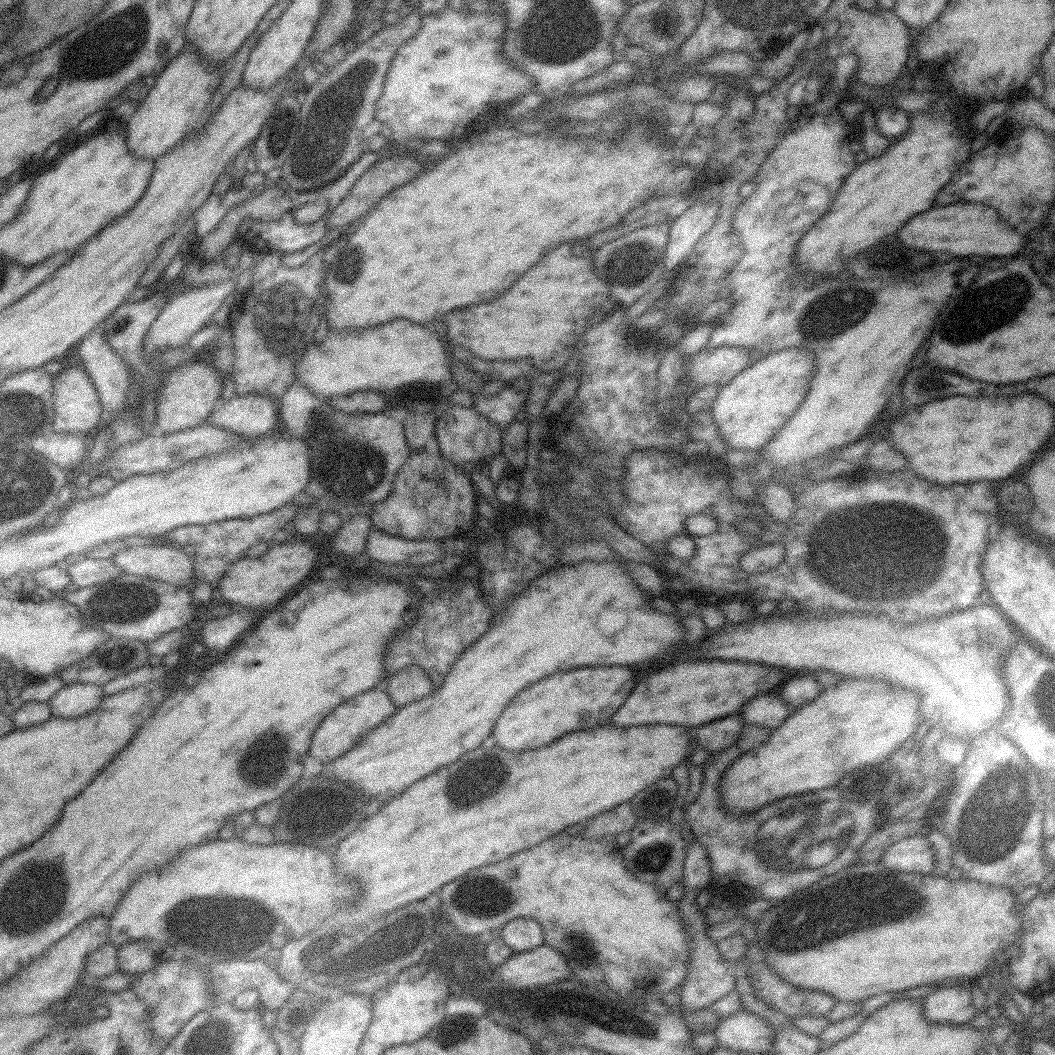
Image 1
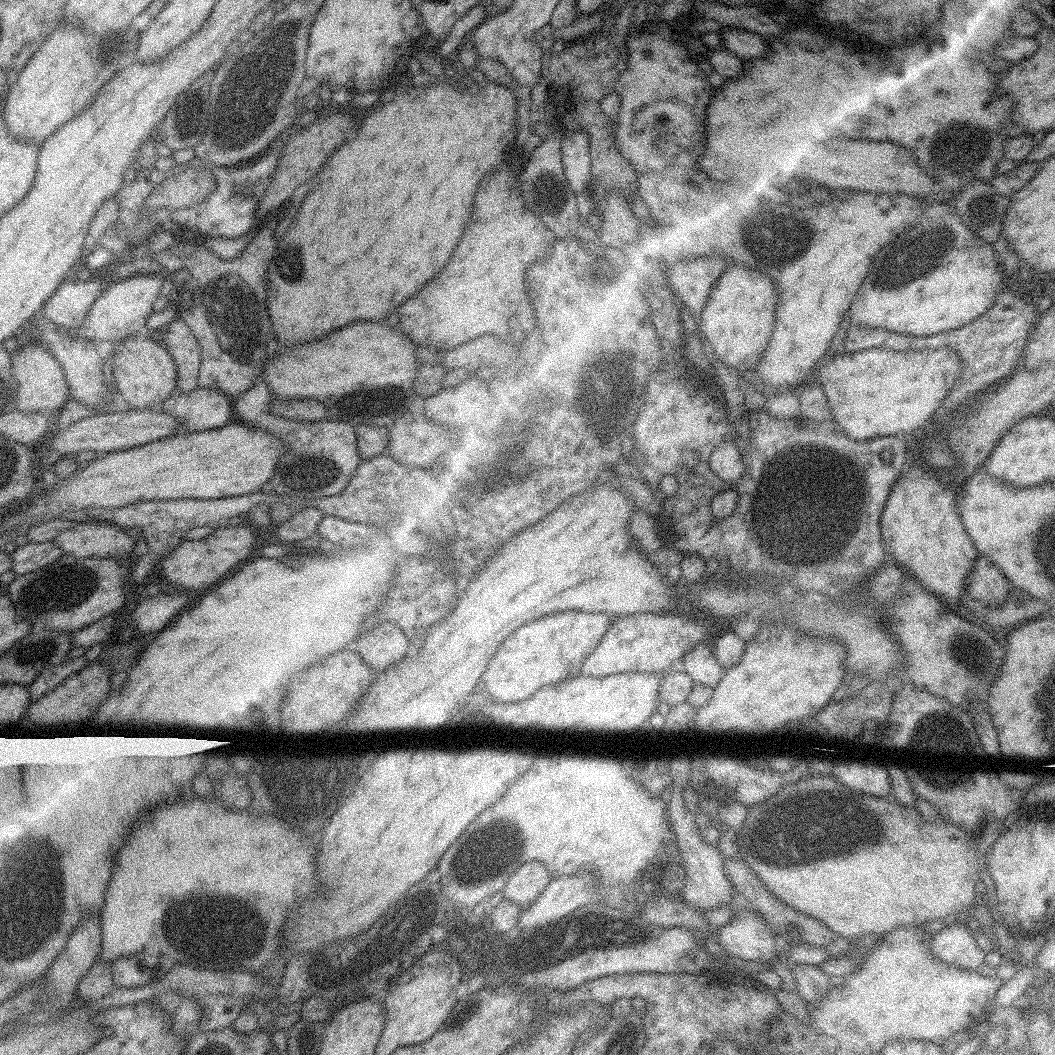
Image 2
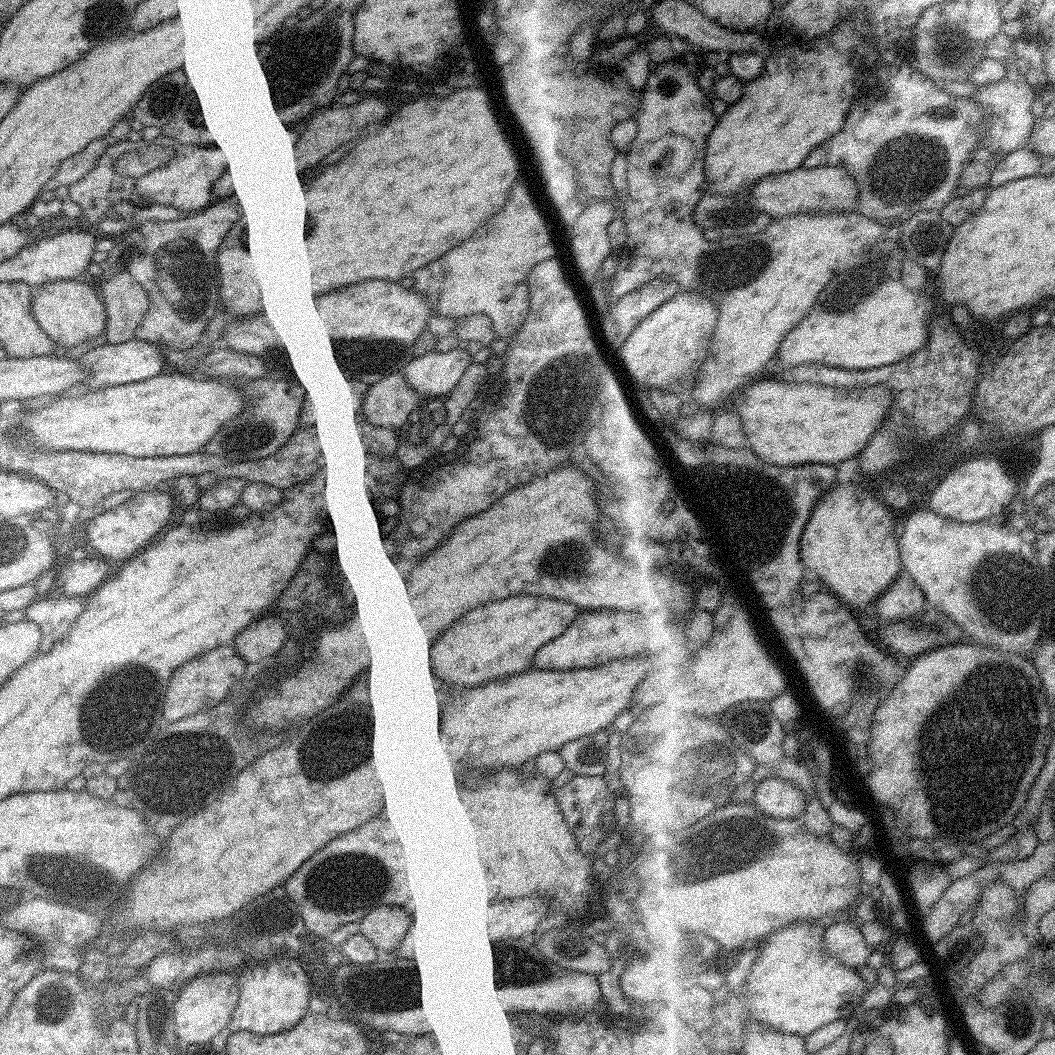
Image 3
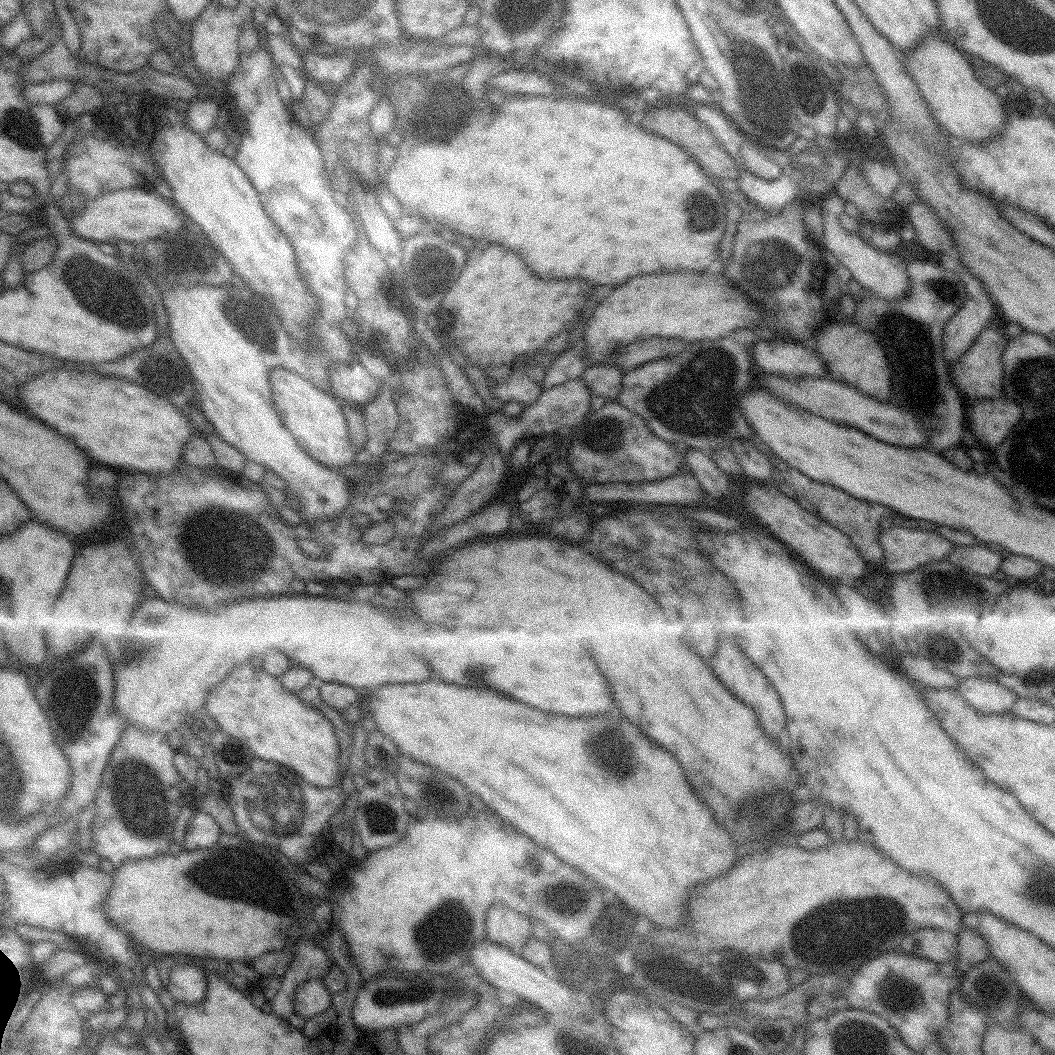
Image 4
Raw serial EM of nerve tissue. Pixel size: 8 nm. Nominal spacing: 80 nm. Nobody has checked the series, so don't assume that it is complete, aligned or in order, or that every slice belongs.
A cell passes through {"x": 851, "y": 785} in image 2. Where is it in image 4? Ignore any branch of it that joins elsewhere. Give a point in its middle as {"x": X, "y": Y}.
{"x": 203, "y": 831}

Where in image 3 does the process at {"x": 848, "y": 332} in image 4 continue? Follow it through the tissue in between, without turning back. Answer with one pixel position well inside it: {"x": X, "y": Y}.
{"x": 67, "y": 311}

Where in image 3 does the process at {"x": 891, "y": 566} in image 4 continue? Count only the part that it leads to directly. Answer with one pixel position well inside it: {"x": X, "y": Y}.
{"x": 5, "y": 494}

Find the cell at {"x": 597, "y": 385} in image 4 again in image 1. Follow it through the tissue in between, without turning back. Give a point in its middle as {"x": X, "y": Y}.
{"x": 416, "y": 428}

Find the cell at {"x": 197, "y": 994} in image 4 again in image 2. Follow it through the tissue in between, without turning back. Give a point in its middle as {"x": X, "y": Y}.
{"x": 956, "y": 946}

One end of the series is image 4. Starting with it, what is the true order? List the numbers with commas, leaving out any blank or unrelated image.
4, 1, 2, 3

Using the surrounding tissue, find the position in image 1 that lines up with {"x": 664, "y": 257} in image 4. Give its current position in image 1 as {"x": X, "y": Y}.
{"x": 376, "y": 305}

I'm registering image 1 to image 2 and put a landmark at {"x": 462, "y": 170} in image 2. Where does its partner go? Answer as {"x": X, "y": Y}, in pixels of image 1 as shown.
{"x": 538, "y": 225}

